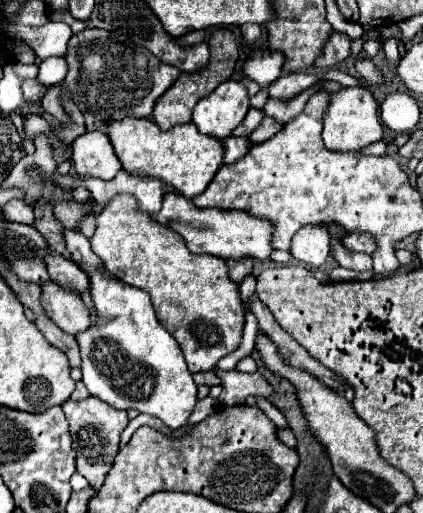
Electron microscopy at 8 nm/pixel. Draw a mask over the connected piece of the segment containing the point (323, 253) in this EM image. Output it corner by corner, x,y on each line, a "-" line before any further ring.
306,226
300,232
296,232
292,240
290,252
296,260
312,264
314,268
320,268
326,264
326,258
330,256
330,234
326,228
318,226

